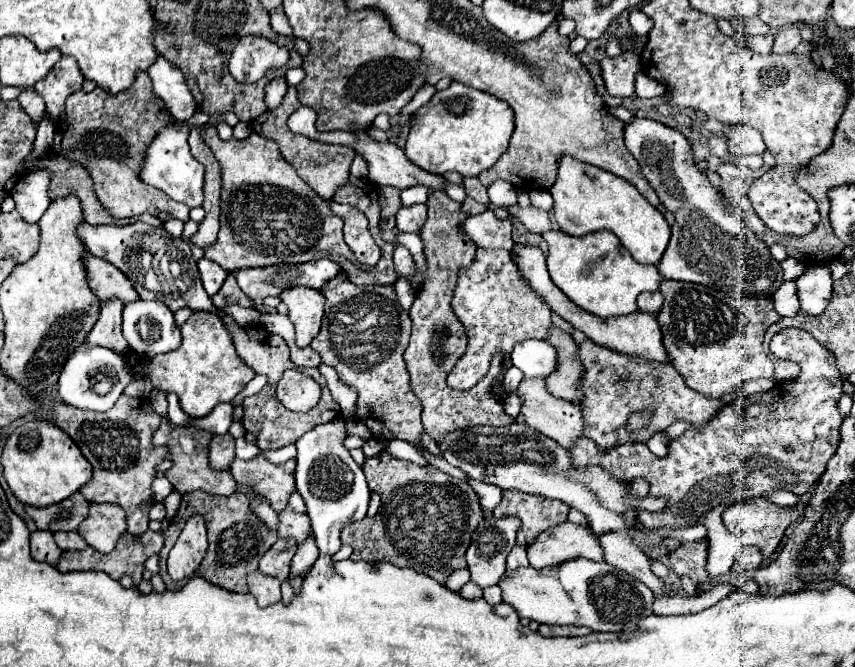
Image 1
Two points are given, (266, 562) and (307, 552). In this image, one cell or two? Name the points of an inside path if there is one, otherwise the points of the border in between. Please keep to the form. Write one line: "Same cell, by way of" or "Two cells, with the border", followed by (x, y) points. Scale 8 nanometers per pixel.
Two cells, with the border (290, 578), (289, 575), (291, 570), (291, 561), (293, 560), (293, 557), (296, 555), (298, 544)

